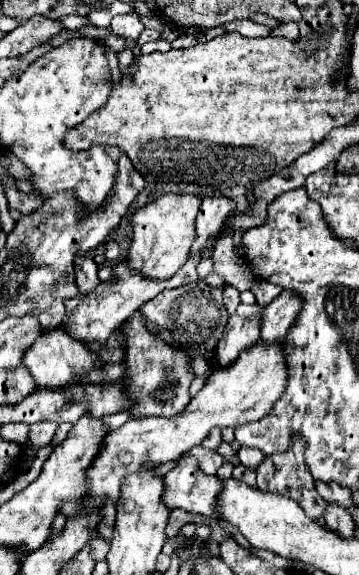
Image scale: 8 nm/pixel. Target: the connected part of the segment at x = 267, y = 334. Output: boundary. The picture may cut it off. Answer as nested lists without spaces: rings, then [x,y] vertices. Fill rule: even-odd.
[[[285,291],[275,297],[261,315],[261,341],[281,341],[299,315],[299,299]]]

